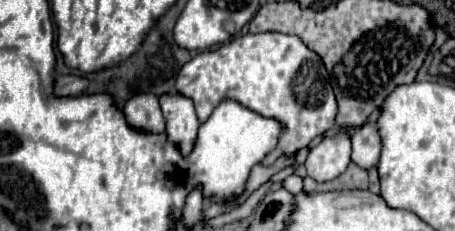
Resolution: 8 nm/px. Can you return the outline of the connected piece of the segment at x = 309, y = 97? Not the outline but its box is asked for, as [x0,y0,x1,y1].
[176,32,336,166]

